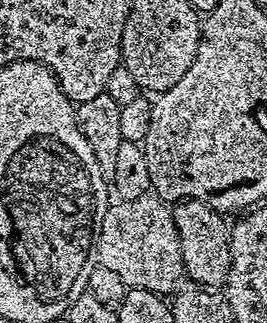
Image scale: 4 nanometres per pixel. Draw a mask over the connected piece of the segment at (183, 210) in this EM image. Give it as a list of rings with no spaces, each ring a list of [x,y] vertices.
[[[181,199],[172,207],[174,225],[182,245],[184,274],[193,284],[220,289],[227,284],[232,257],[230,255],[230,223],[219,211],[197,199]]]

